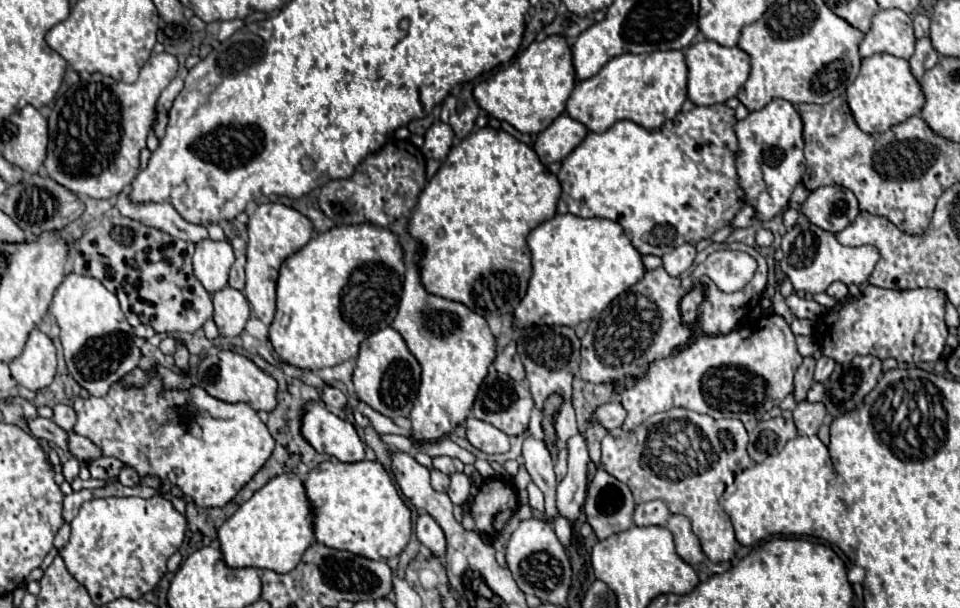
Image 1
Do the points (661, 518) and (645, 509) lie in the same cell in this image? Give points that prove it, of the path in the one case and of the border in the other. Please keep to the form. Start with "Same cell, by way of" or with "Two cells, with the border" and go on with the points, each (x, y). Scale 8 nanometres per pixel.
Same cell, by way of (661, 513), (659, 504)

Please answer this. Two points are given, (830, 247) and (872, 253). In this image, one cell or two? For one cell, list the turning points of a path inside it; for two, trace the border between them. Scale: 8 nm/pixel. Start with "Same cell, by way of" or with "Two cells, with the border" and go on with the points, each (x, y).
Same cell, by way of (831, 246), (836, 254)

